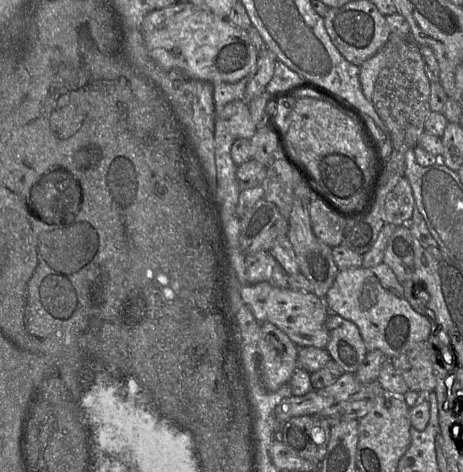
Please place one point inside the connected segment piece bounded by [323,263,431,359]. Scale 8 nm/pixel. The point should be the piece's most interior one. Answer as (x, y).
(372, 298)

